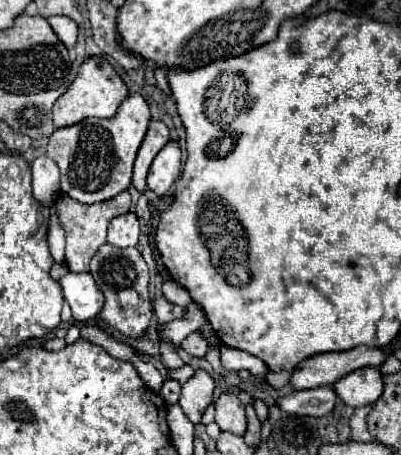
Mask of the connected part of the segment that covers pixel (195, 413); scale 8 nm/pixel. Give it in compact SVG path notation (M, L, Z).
M197 370L195 376L183 384L179 404L185 412L185 416L193 424L201 422L201 416L203 416L205 408L213 400L213 390L215 390L215 382L213 382L211 374L203 372L203 370Z

